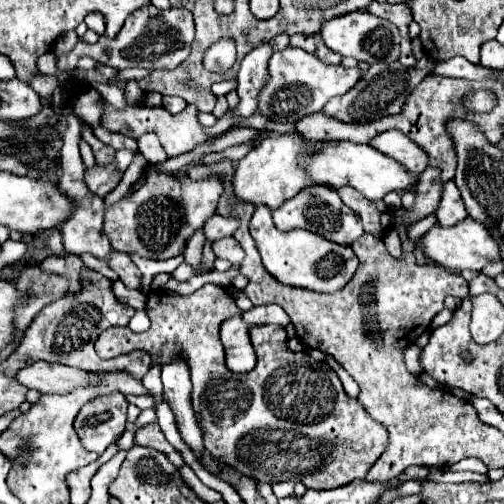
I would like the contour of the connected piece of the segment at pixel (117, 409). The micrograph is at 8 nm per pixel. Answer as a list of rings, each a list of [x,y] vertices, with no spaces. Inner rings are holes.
[[[110,393],[88,401],[74,419],[74,429],[88,451],[102,455],[108,445],[124,433],[126,399],[122,393]]]

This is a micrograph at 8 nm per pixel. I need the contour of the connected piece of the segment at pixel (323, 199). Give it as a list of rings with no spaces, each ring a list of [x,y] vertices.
[[[326,185],[306,187],[302,193],[298,193],[290,201],[286,201],[282,207],[272,211],[272,215],[274,215],[274,225],[280,231],[306,229],[306,231],[318,233],[334,243],[340,243],[340,245],[350,245],[364,233],[362,221],[358,221],[356,213],[352,213],[352,209],[346,209],[346,205],[338,197],[338,193]]]

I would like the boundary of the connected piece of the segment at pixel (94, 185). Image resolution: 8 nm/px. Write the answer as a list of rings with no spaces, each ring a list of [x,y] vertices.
[[[110,163],[106,167],[96,165],[86,171],[86,185],[98,197],[104,197],[106,193],[110,193],[120,183],[120,179],[122,179],[122,173],[116,171],[114,163]]]

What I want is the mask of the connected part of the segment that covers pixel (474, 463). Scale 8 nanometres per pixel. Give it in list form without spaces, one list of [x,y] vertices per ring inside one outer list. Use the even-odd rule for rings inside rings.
[[[466,459],[466,461],[460,461],[460,463],[456,463],[454,467],[450,467],[450,471],[474,471],[474,473],[486,473],[488,469],[486,469],[486,465],[482,463],[482,461],[478,461],[478,459]]]

